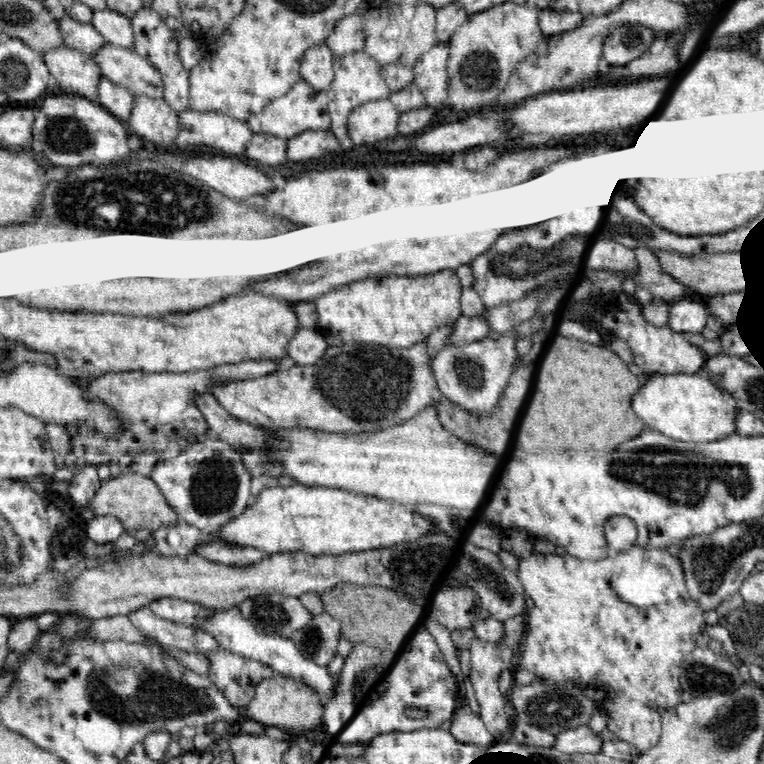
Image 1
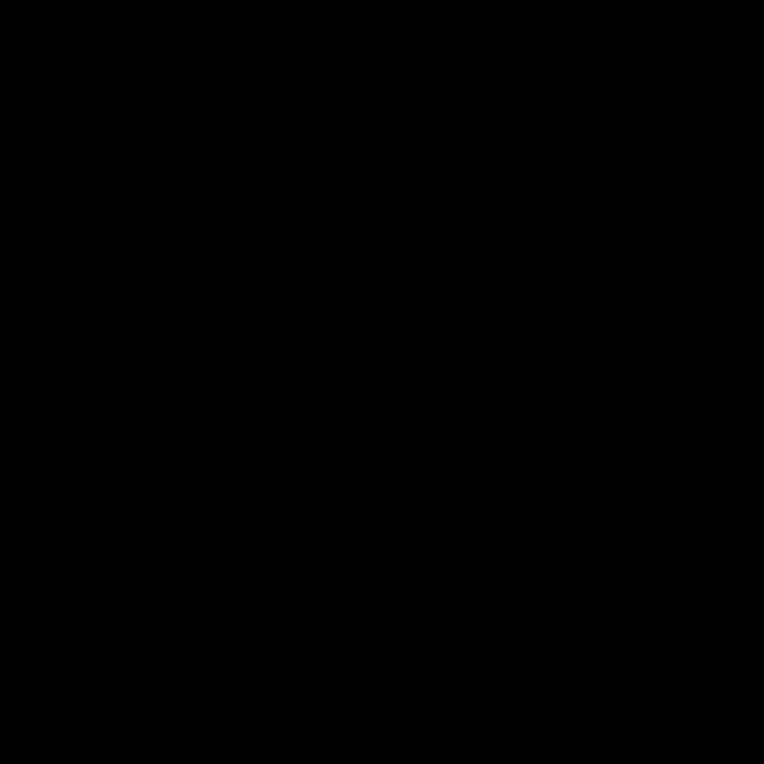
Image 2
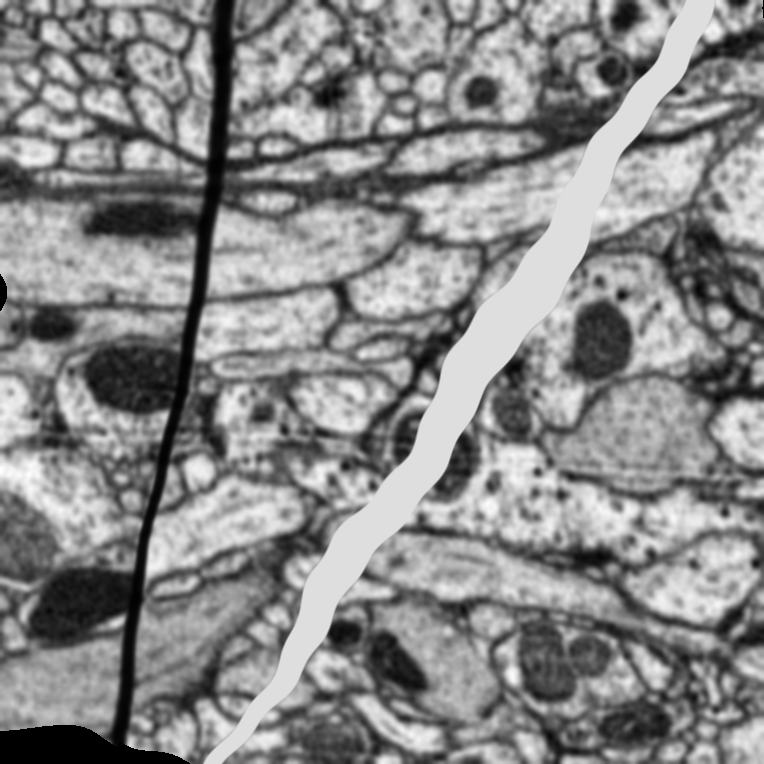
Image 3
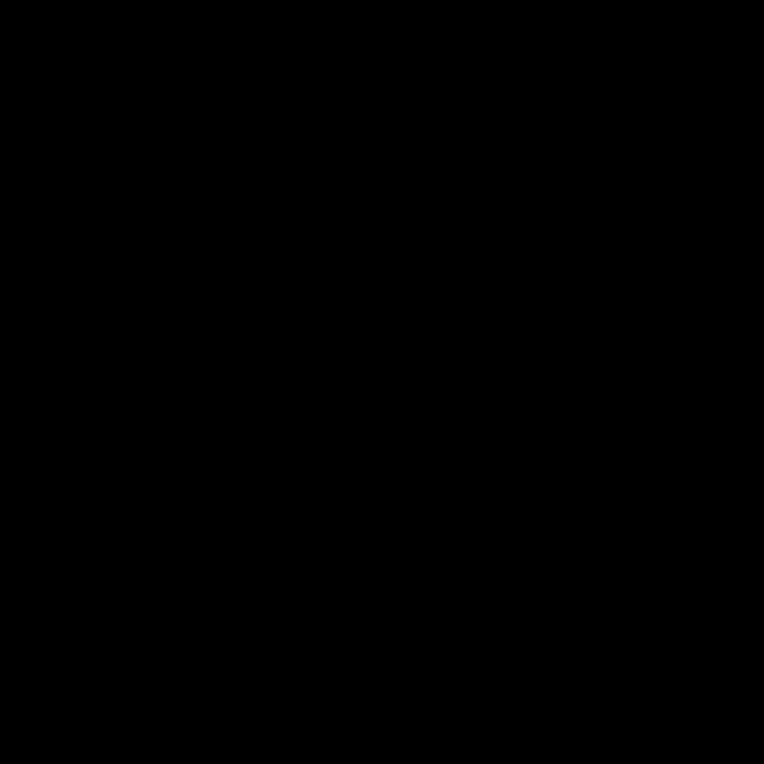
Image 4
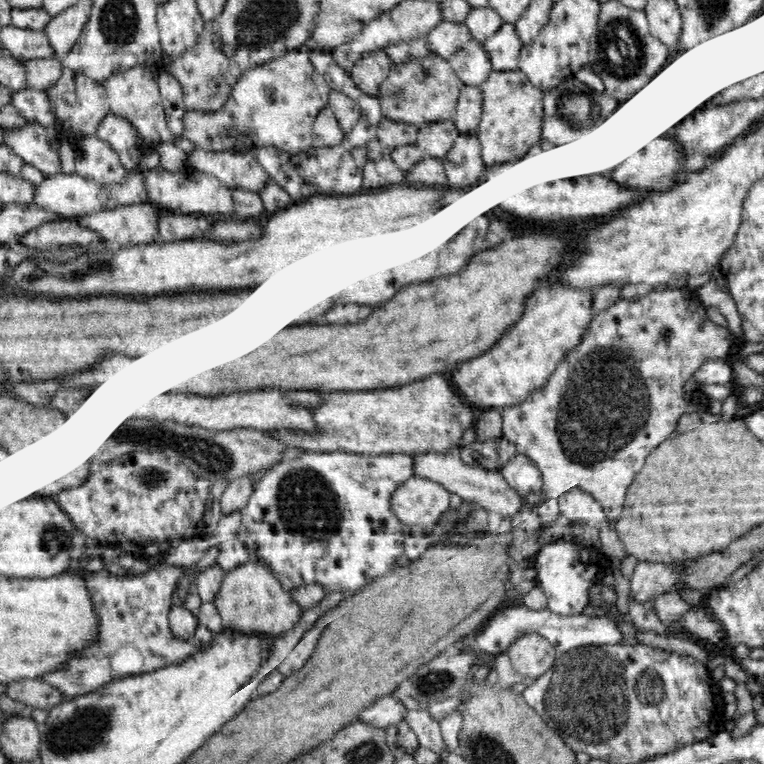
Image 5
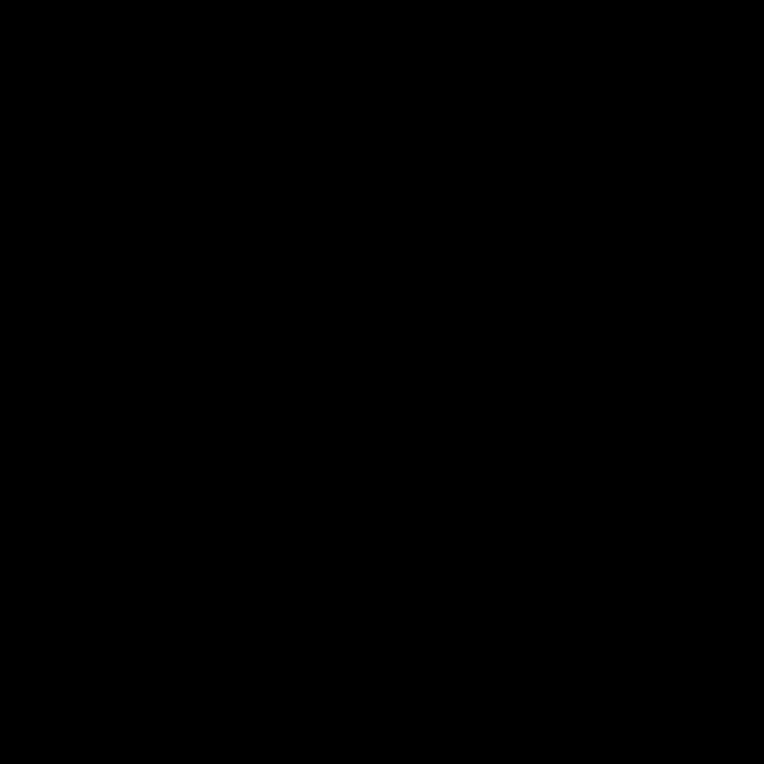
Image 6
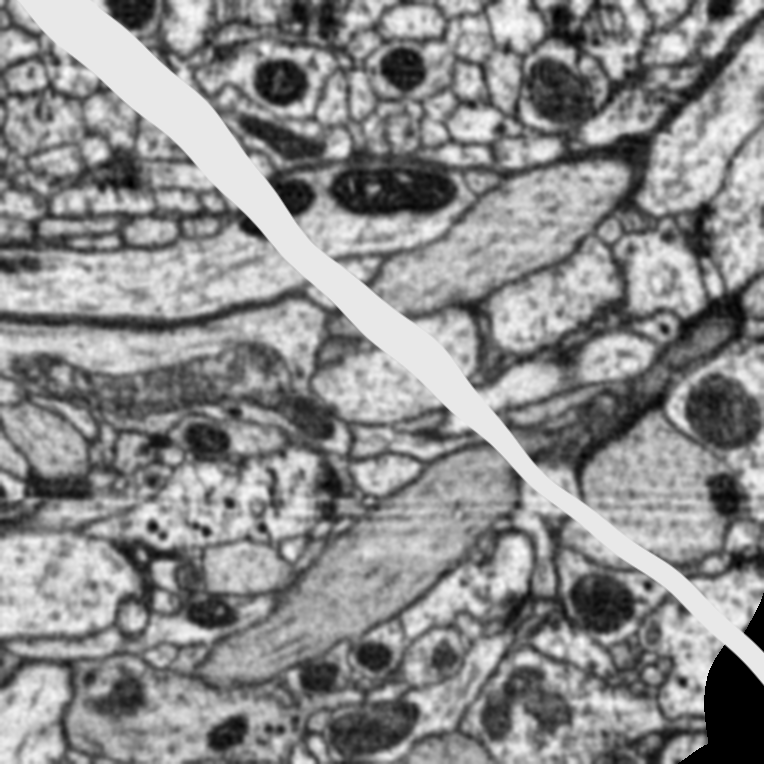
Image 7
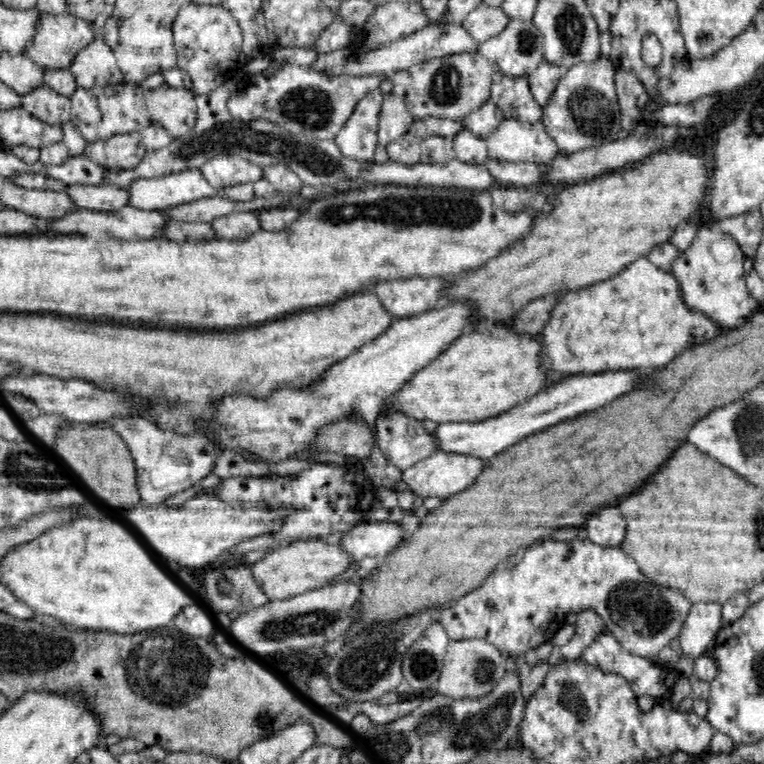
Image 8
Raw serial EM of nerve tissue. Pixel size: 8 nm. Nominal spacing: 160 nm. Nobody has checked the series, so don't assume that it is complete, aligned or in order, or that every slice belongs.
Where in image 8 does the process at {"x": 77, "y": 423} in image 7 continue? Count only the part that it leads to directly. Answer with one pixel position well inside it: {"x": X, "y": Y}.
{"x": 167, "y": 465}

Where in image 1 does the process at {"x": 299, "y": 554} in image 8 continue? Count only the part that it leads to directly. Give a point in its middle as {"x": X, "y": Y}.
{"x": 138, "y": 503}

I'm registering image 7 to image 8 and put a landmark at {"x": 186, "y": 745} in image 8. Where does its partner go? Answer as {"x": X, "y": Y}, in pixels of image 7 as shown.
{"x": 135, "y": 760}

